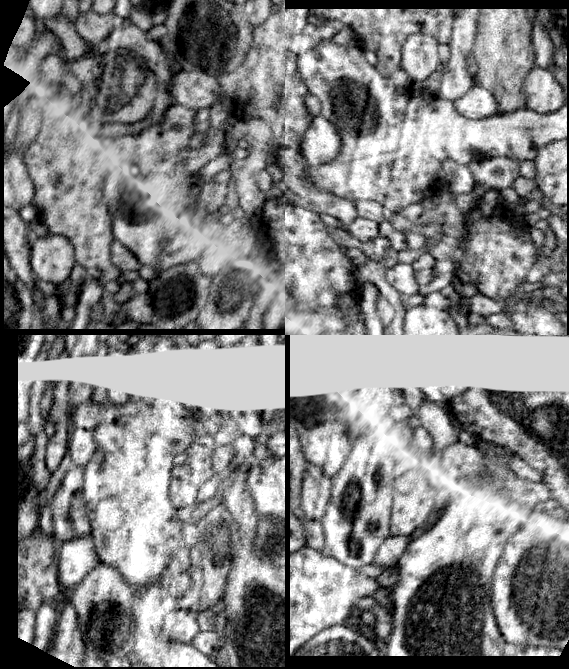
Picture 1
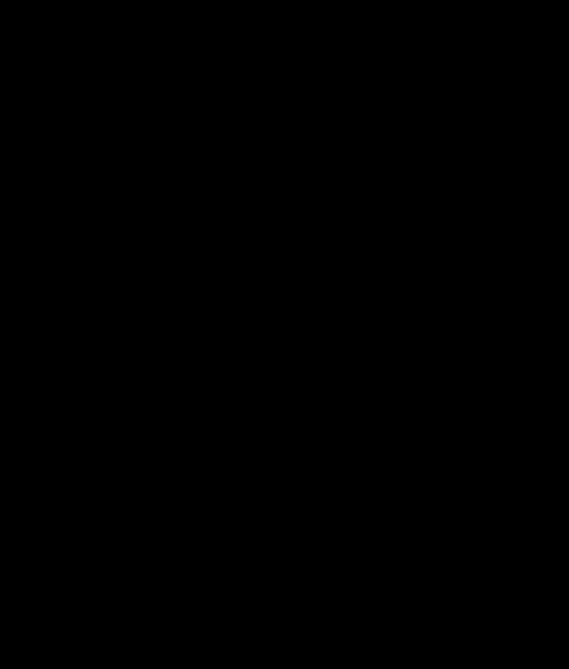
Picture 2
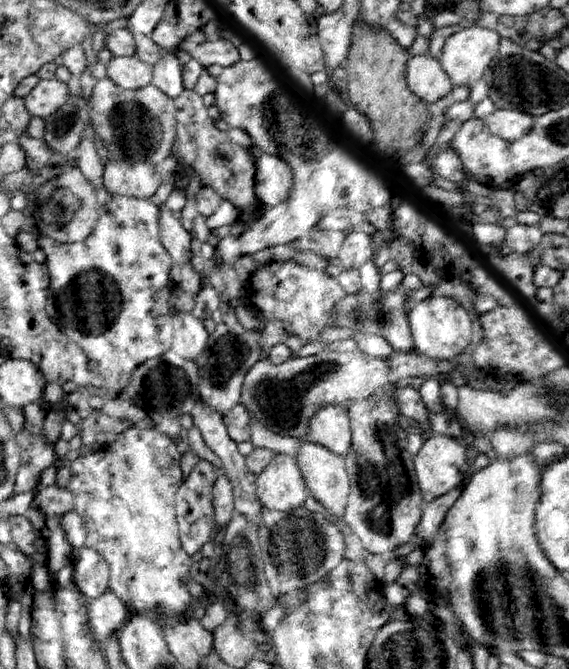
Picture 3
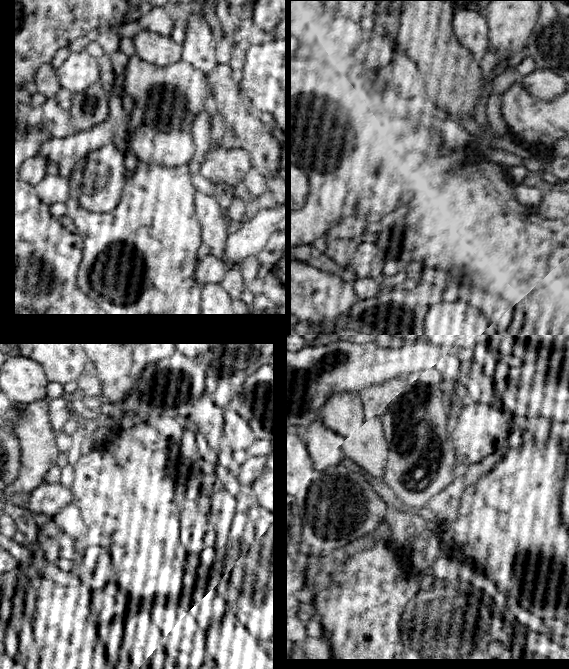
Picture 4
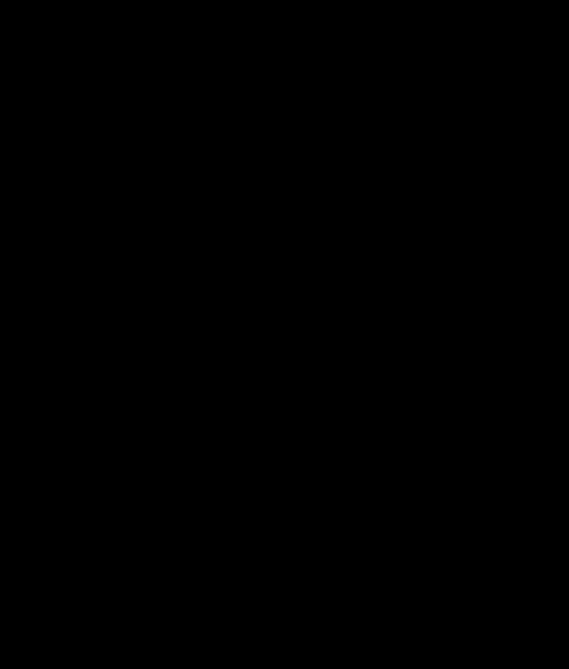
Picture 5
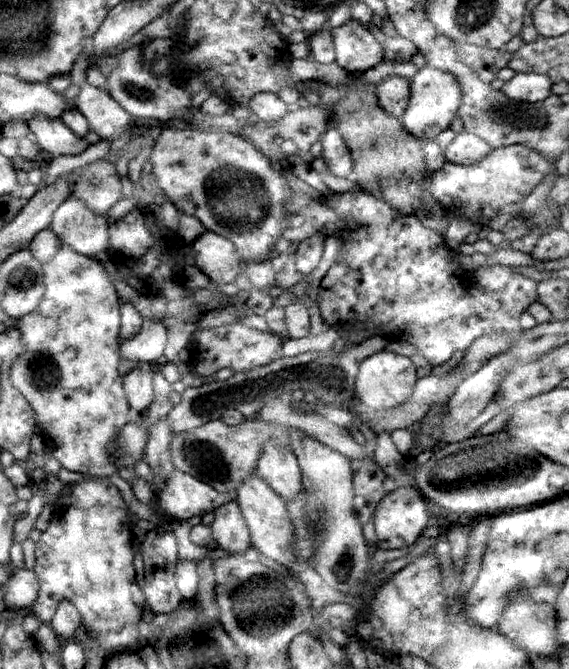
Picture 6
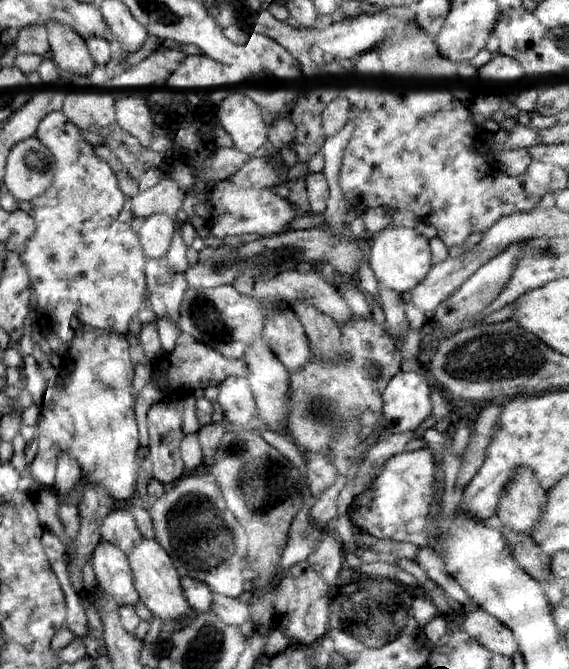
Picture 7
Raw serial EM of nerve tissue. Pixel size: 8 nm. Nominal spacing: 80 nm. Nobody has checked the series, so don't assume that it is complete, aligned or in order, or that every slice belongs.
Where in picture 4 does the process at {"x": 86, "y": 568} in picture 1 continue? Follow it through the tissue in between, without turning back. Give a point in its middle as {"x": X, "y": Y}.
{"x": 110, "y": 602}

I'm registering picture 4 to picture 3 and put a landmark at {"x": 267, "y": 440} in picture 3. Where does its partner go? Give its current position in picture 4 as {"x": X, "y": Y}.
{"x": 266, "y": 445}

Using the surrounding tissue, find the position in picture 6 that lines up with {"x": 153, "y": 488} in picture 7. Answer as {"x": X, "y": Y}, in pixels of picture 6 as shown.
{"x": 153, "y": 619}

